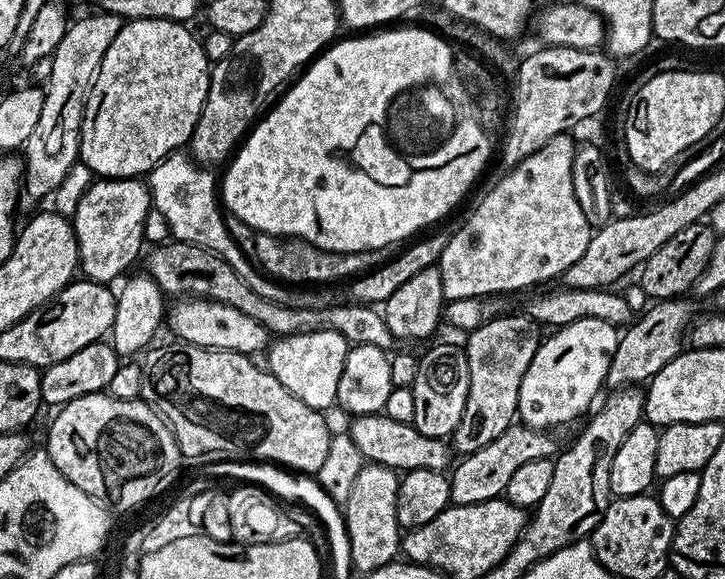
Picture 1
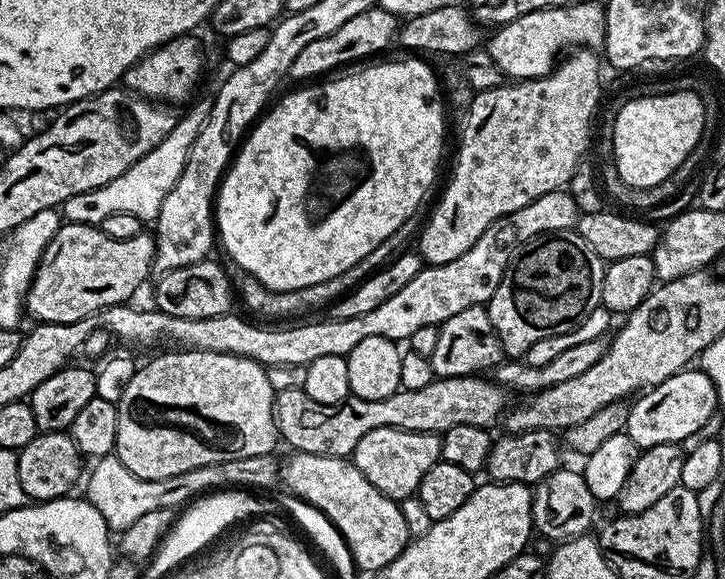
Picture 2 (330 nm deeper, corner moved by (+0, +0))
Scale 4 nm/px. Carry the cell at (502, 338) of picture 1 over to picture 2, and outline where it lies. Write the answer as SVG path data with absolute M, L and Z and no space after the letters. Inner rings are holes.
M574 230L535 236L515 249L508 257L498 290L494 290L486 305L503 355L527 357L534 342L573 332L582 326L593 310L601 307L605 267L605 261L600 260Z

